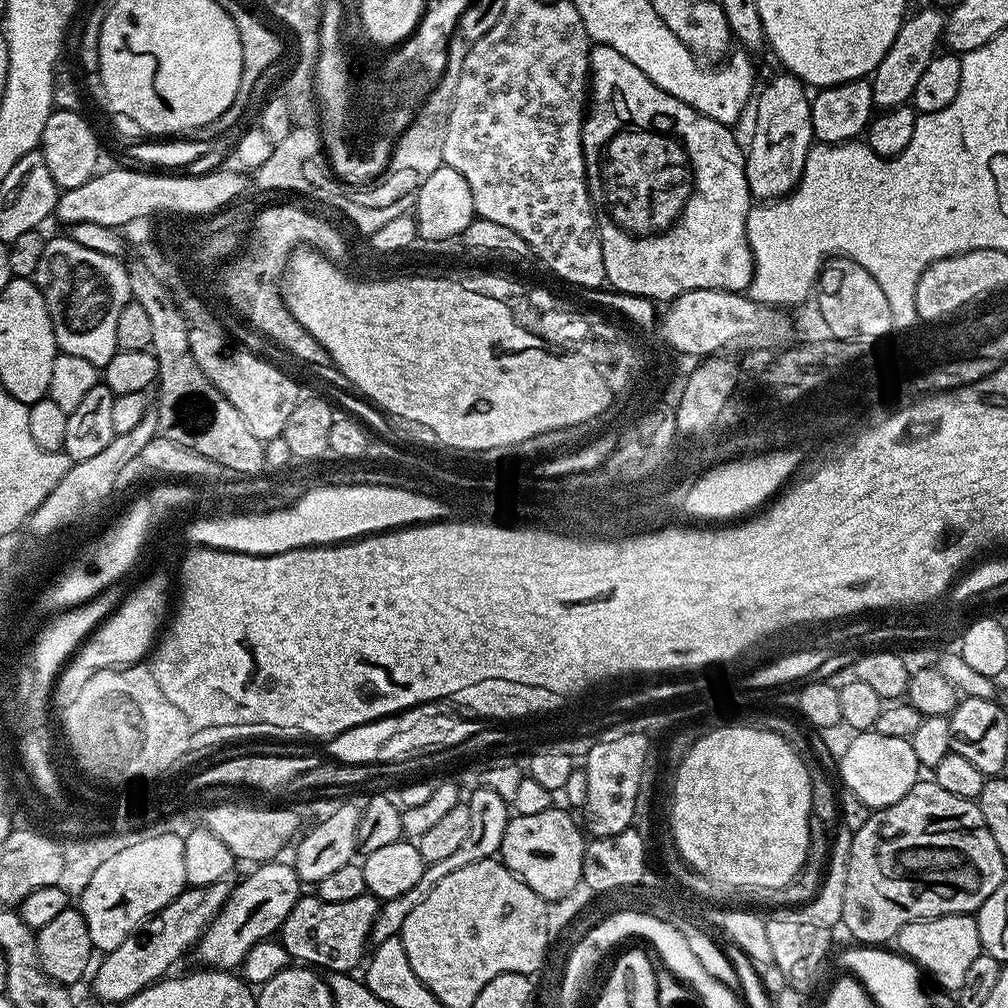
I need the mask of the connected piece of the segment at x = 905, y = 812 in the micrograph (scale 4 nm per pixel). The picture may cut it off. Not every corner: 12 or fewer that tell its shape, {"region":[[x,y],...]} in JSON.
{"region":[[921,778],[854,832],[861,945],[1005,884],[979,803]]}

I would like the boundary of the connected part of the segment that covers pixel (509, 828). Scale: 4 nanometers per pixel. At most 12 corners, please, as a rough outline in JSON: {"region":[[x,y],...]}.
{"region":[[571,811],[513,815],[499,859],[549,902],[579,889]]}

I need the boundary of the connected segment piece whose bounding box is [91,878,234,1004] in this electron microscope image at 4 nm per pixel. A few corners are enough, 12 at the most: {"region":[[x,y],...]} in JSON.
{"region":[[233,881],[194,884],[95,967],[104,1002],[163,979],[221,912]]}

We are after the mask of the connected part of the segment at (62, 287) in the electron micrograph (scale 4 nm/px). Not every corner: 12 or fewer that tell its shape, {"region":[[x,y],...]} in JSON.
{"region":[[60,234],[34,277],[57,349],[103,370],[132,299],[117,257]]}

